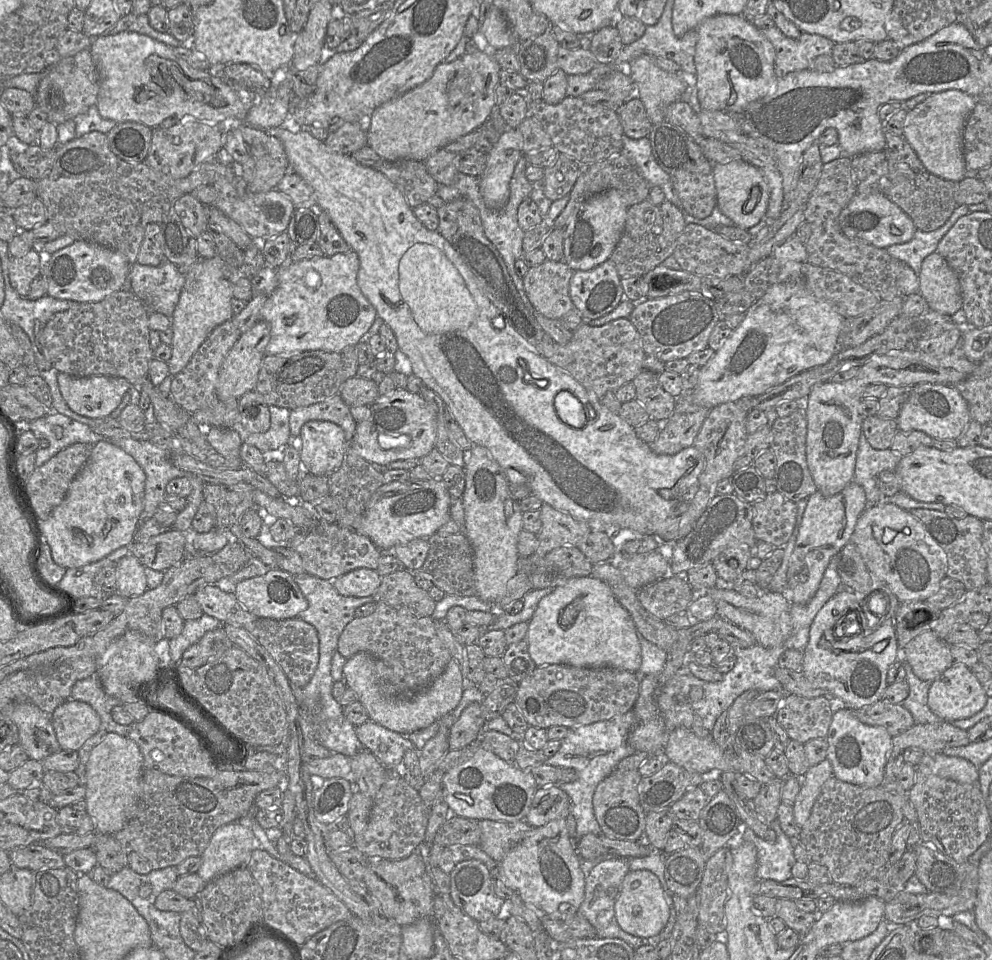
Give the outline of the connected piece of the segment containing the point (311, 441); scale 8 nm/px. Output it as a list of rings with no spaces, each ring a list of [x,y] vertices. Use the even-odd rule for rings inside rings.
[[[310,420],[301,427],[299,437],[301,466],[306,473],[328,476],[341,467],[349,445],[340,426]]]

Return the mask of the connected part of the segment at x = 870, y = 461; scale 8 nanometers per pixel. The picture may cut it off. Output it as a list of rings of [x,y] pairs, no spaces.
[[[861,430],[853,481],[864,489],[867,507],[886,500],[877,486],[876,477],[884,470],[895,471],[902,457],[890,449],[874,449]]]

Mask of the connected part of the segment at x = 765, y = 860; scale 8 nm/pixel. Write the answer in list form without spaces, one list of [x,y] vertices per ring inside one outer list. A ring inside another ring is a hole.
[[[777,820],[769,824],[769,828],[776,832],[776,840],[773,843],[760,838],[755,832],[747,828],[743,835],[737,834],[733,838],[732,845],[742,842],[751,842],[757,850],[757,880],[774,880],[782,882],[792,878],[791,869],[796,863],[794,857],[794,841],[782,830]]]

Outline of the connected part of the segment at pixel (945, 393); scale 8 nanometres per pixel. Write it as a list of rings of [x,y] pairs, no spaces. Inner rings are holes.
[[[919,383],[912,387],[897,419],[899,431],[919,430],[933,439],[957,440],[972,420],[966,400],[953,385]]]

